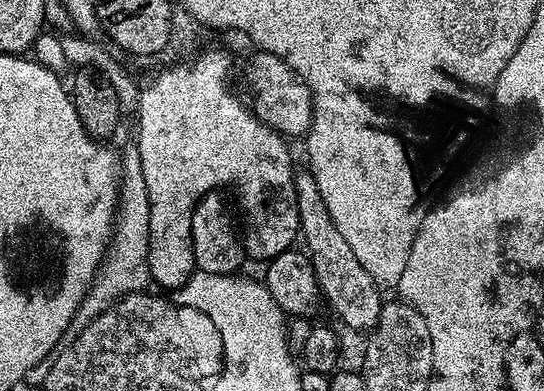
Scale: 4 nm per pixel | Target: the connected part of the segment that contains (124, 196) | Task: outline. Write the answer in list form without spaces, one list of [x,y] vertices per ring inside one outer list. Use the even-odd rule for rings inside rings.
[[[130,145],[125,152],[121,152],[122,160],[122,182],[118,188],[118,210],[114,216],[114,233],[110,236],[110,246],[106,248],[106,256],[102,258],[102,263],[98,266],[98,272],[94,274],[94,283],[88,289],[84,301],[76,309],[72,321],[68,321],[68,328],[64,329],[61,339],[58,342],[59,348],[67,347],[72,343],[77,335],[84,333],[96,317],[100,317],[105,311],[118,304],[125,295],[136,295],[147,290],[146,286],[151,286],[152,280],[148,269],[148,241],[150,240],[150,206],[148,205],[148,185],[144,185],[144,169],[140,165],[140,153],[137,146]]]

